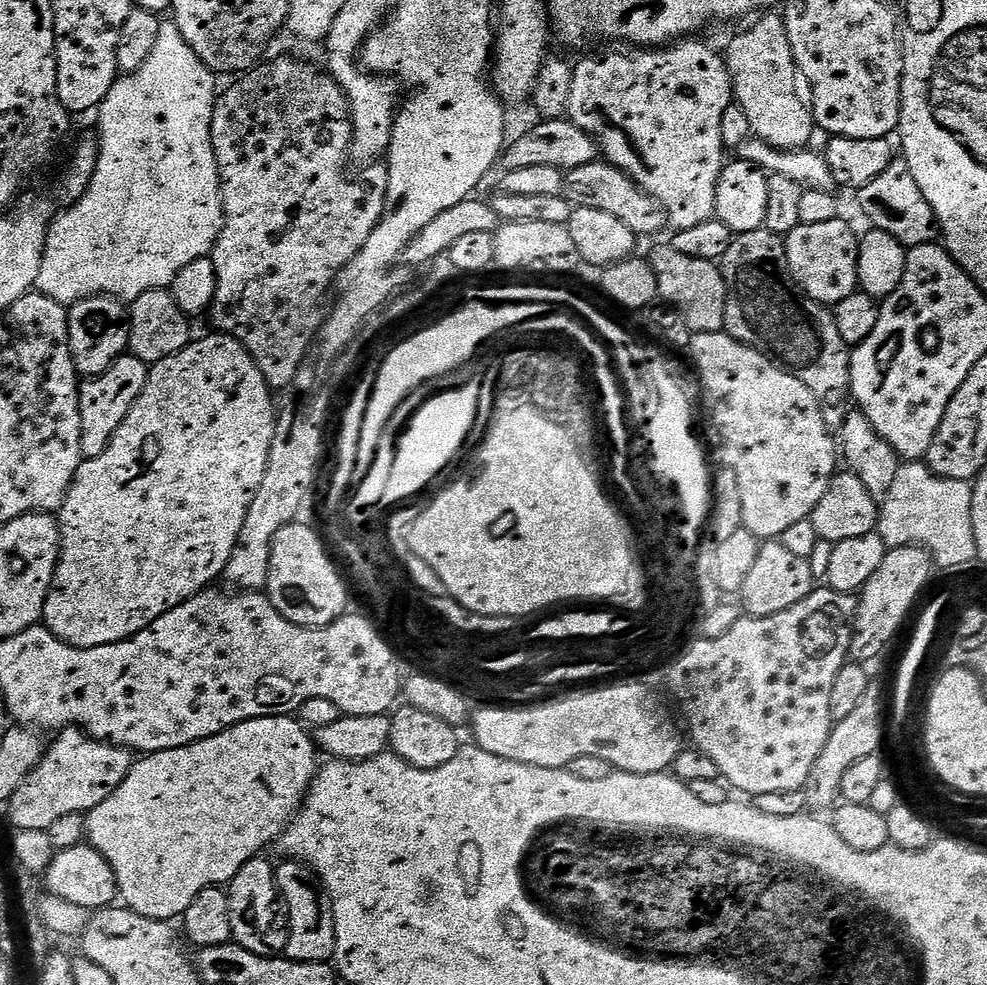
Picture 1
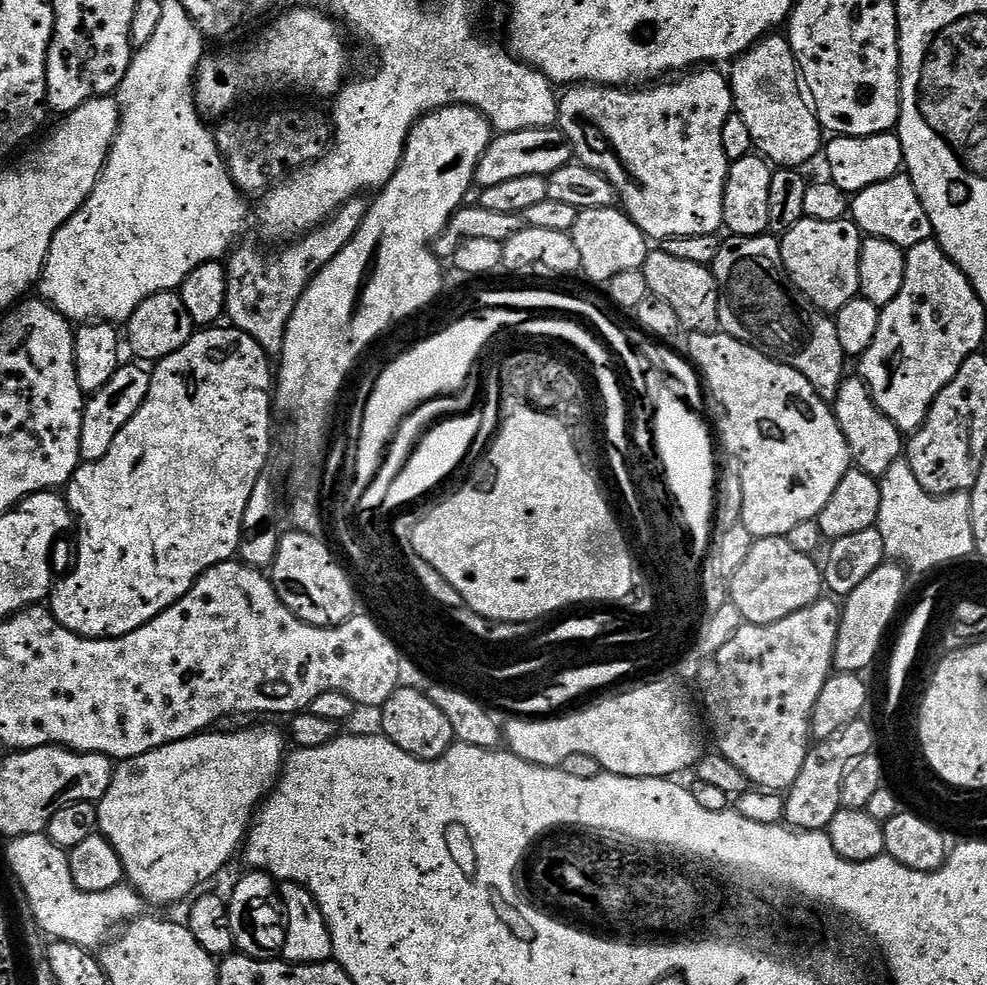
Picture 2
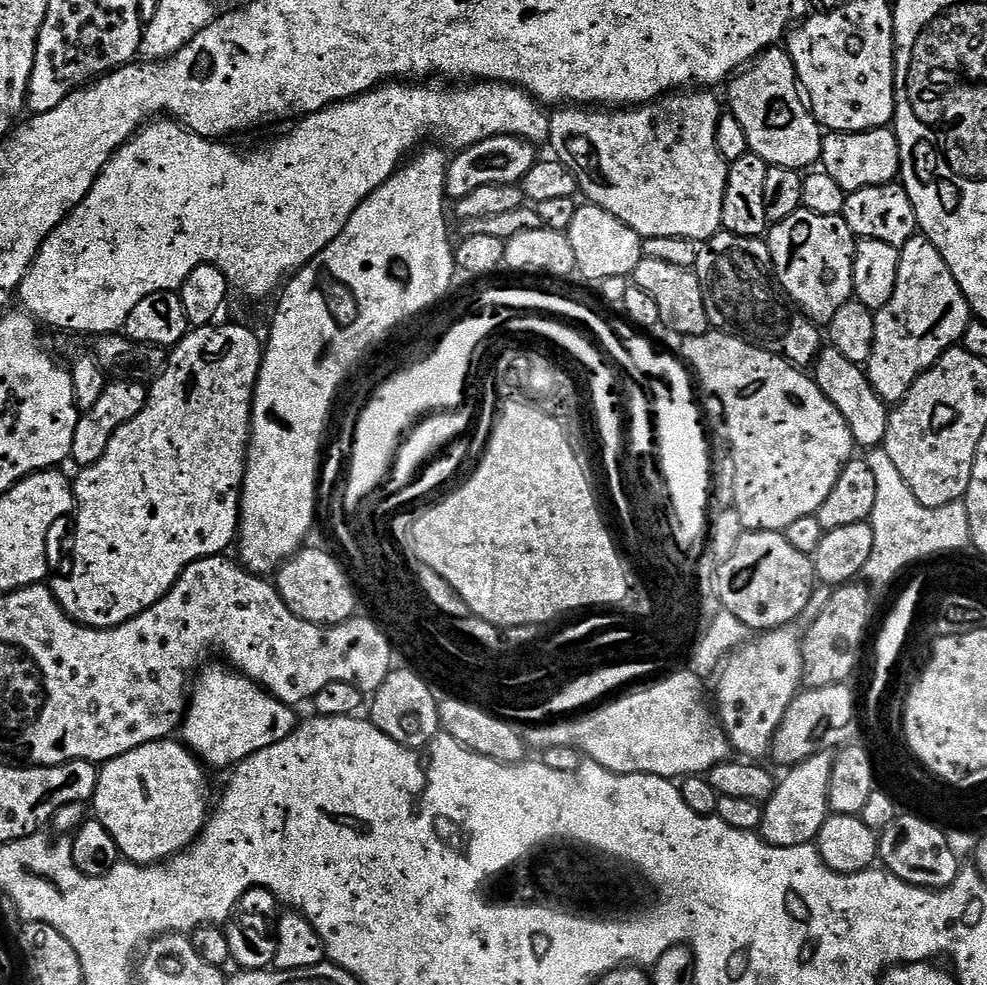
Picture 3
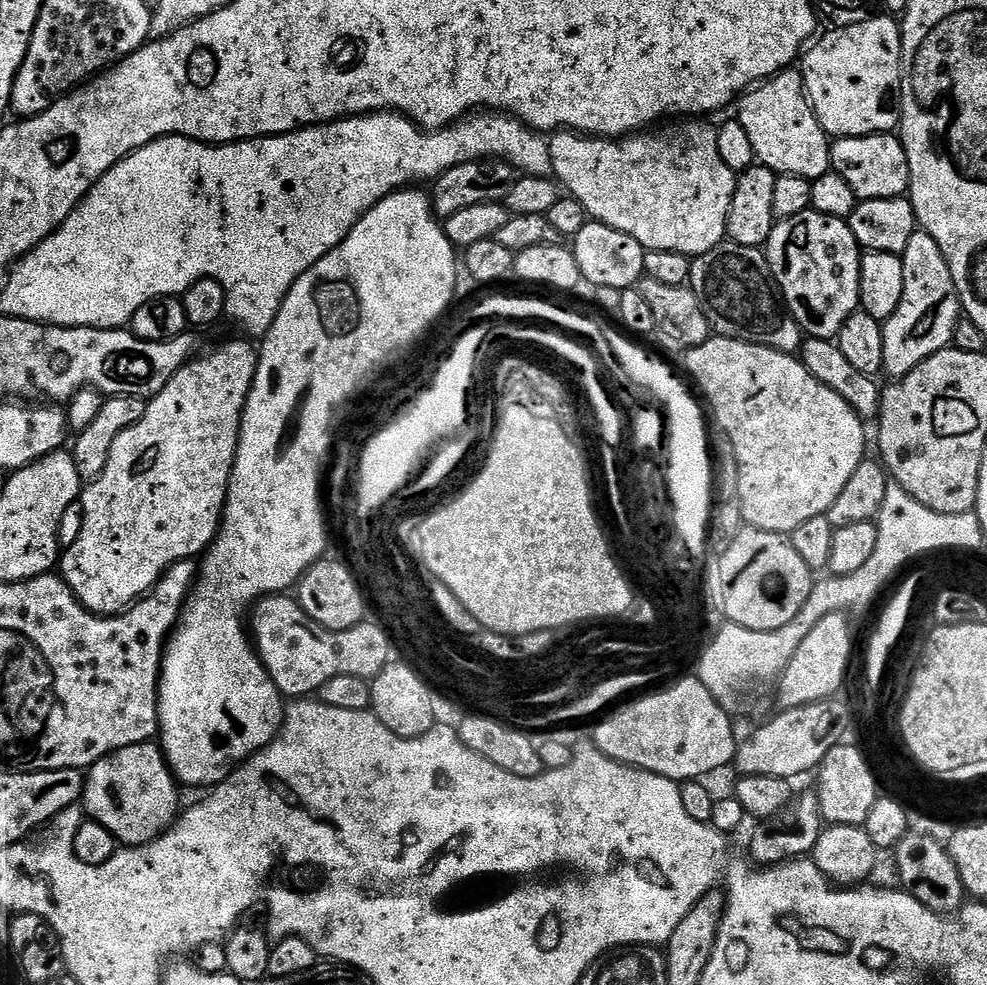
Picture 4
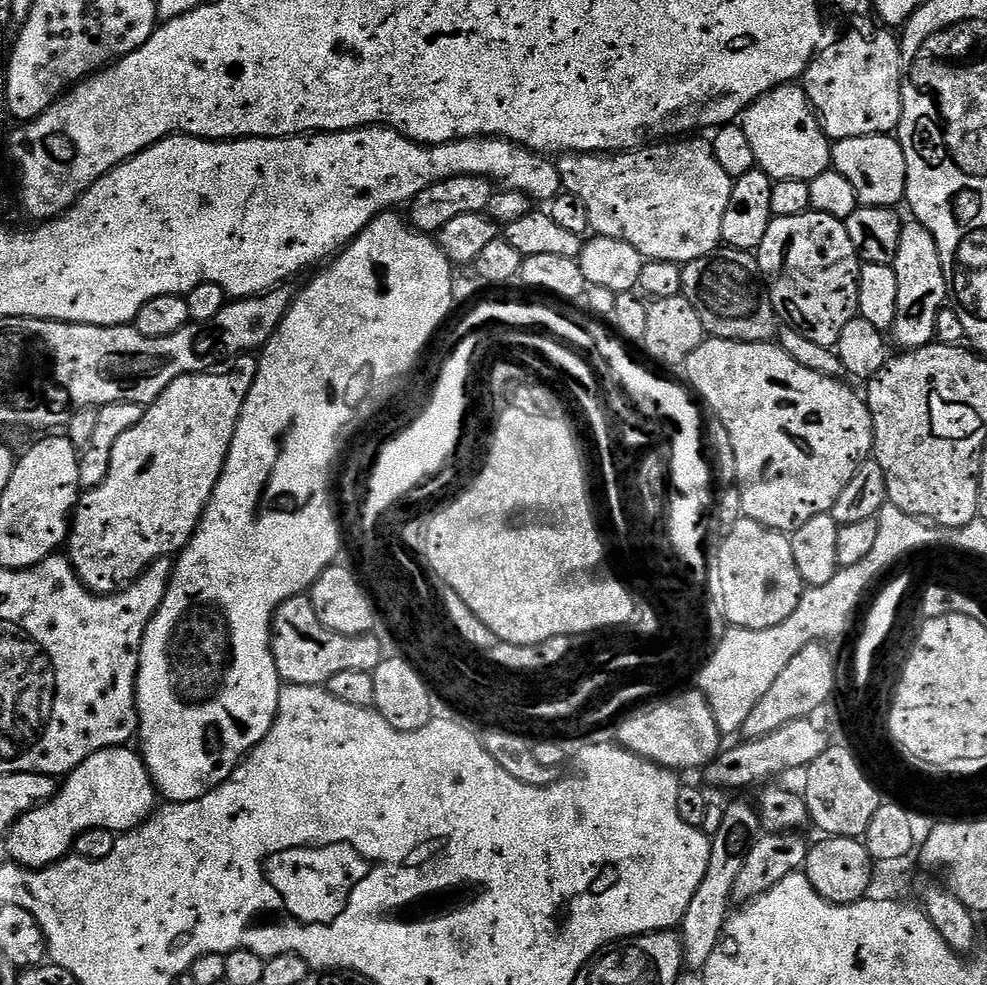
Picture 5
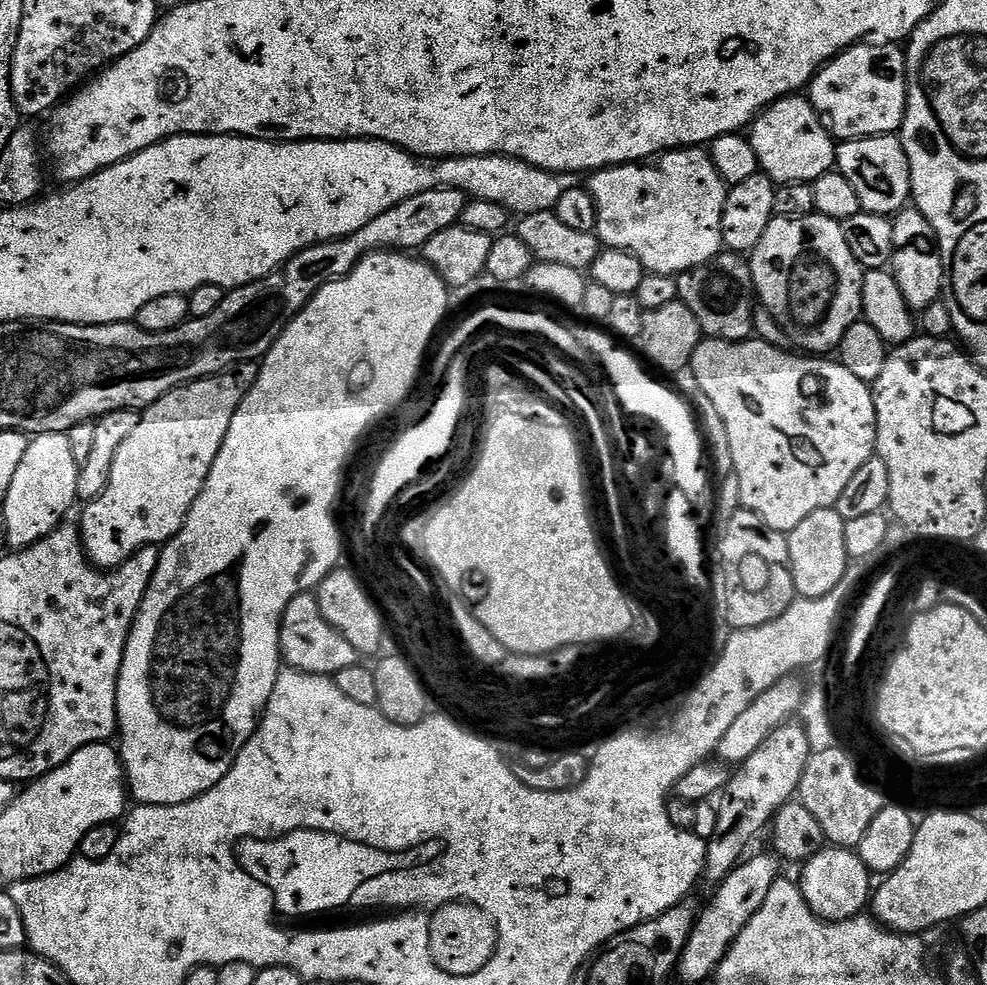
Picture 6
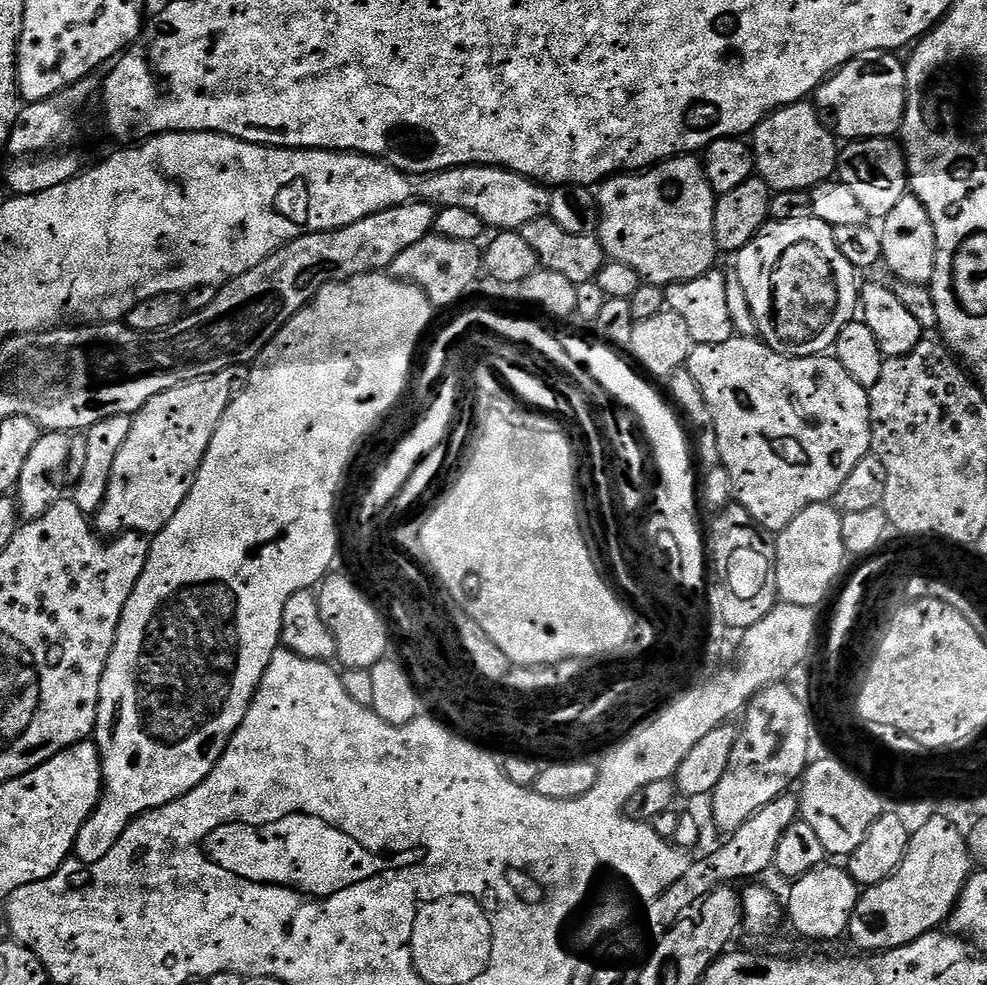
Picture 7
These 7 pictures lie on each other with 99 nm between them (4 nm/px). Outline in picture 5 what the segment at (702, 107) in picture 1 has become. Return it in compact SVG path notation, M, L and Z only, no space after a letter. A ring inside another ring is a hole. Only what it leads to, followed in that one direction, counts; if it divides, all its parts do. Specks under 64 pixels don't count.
M676 138L671 142L656 142L651 146L638 148L631 152L617 152L615 154L569 152L561 155L555 161L555 165L560 175L563 191L582 198L582 202L585 203L586 214L590 214L590 229L595 235L605 236L606 238L622 238L622 242L630 242L630 246L634 246L634 250L638 250L644 255L645 261L662 260L683 266L689 264L692 260L709 256L711 252L715 252L717 248L721 247L722 214L726 214L726 206L730 202L730 194L734 183L733 177L728 176L726 170L722 170L722 166L718 166L718 158L714 158L714 150L711 143L707 139L692 139L696 138Z

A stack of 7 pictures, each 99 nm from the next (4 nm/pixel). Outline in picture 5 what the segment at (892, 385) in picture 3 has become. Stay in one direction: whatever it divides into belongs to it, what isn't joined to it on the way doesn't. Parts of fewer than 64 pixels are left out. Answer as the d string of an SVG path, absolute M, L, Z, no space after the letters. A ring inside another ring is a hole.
M914 218L909 219L904 224L902 238L898 238L898 254L891 265L898 278L898 314L890 333L891 339L896 339L904 350L933 343L937 339L936 323L940 312L946 307L950 289L948 278L942 270L938 246L930 230L926 230L926 226Z

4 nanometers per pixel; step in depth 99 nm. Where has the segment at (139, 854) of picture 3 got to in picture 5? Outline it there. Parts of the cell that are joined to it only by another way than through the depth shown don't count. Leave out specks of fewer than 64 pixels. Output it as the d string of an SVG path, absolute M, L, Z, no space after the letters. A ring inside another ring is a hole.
M117 746L98 750L98 754L90 754L86 762L82 762L57 787L55 796L46 800L36 808L31 808L26 814L16 819L16 825L9 830L6 843L13 861L24 868L48 868L57 860L63 860L73 851L76 837L83 832L91 832L93 828L102 828L113 834L123 834L132 831L144 823L152 815L158 804L156 785L152 782L152 774L144 764L144 758L139 751L128 746Z

